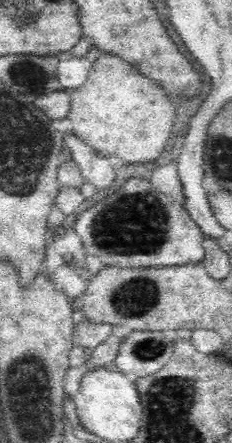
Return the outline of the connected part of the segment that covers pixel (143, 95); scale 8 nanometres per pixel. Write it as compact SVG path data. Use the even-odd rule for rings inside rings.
M102 54L93 64L86 82L70 92L67 119L72 123L73 136L114 163L140 170L153 168L168 148L175 121L172 114L177 107L126 61Z

